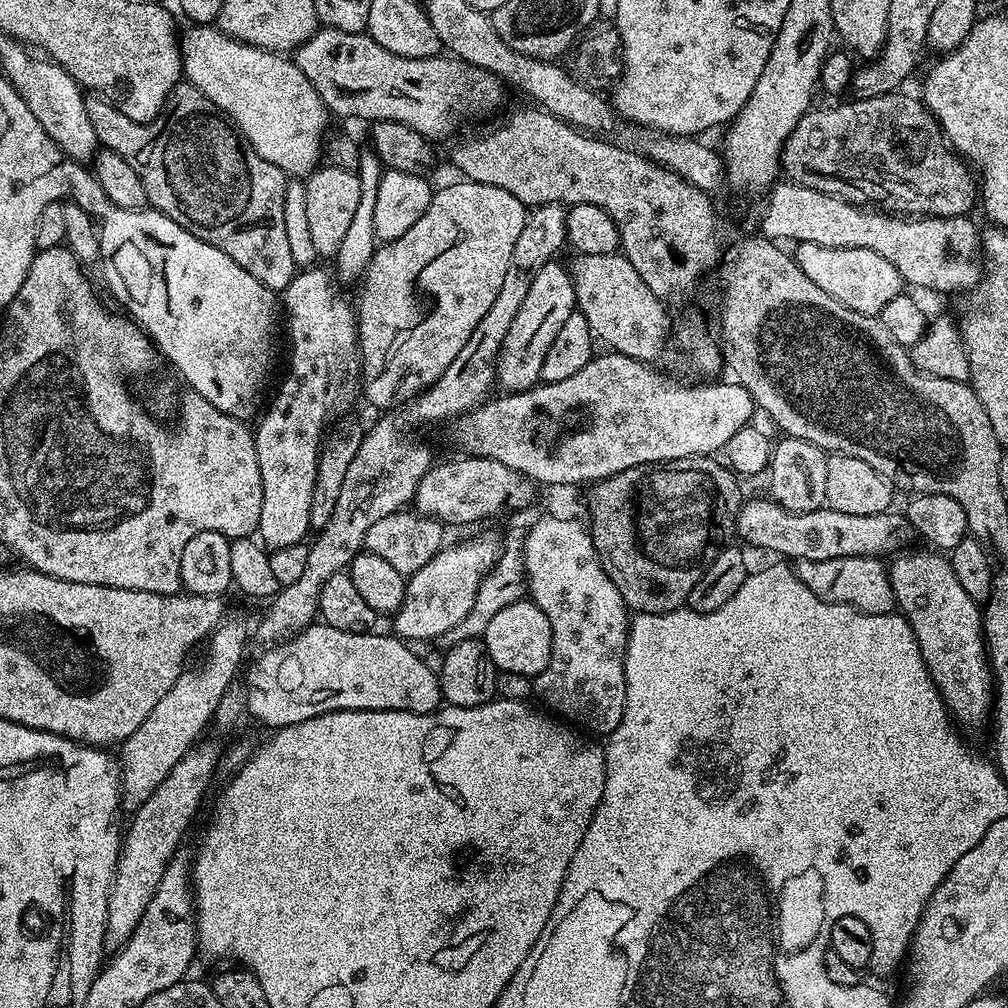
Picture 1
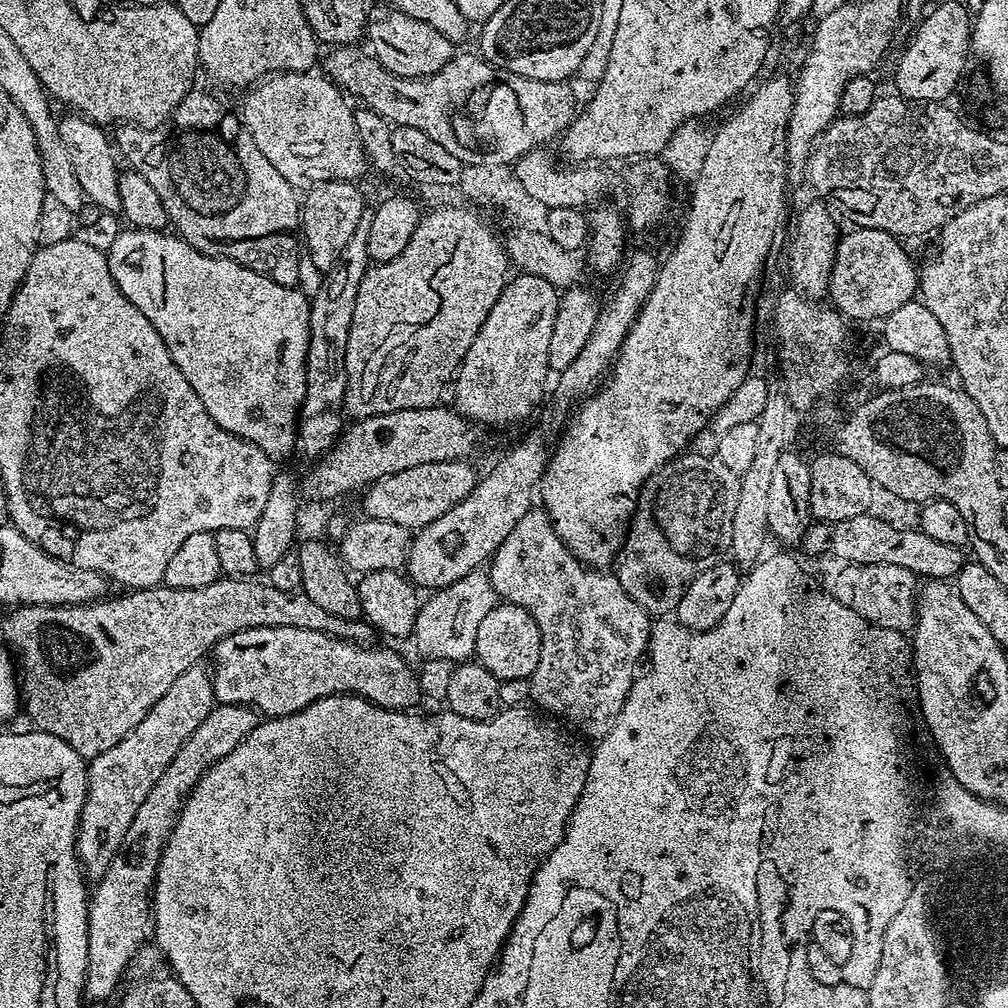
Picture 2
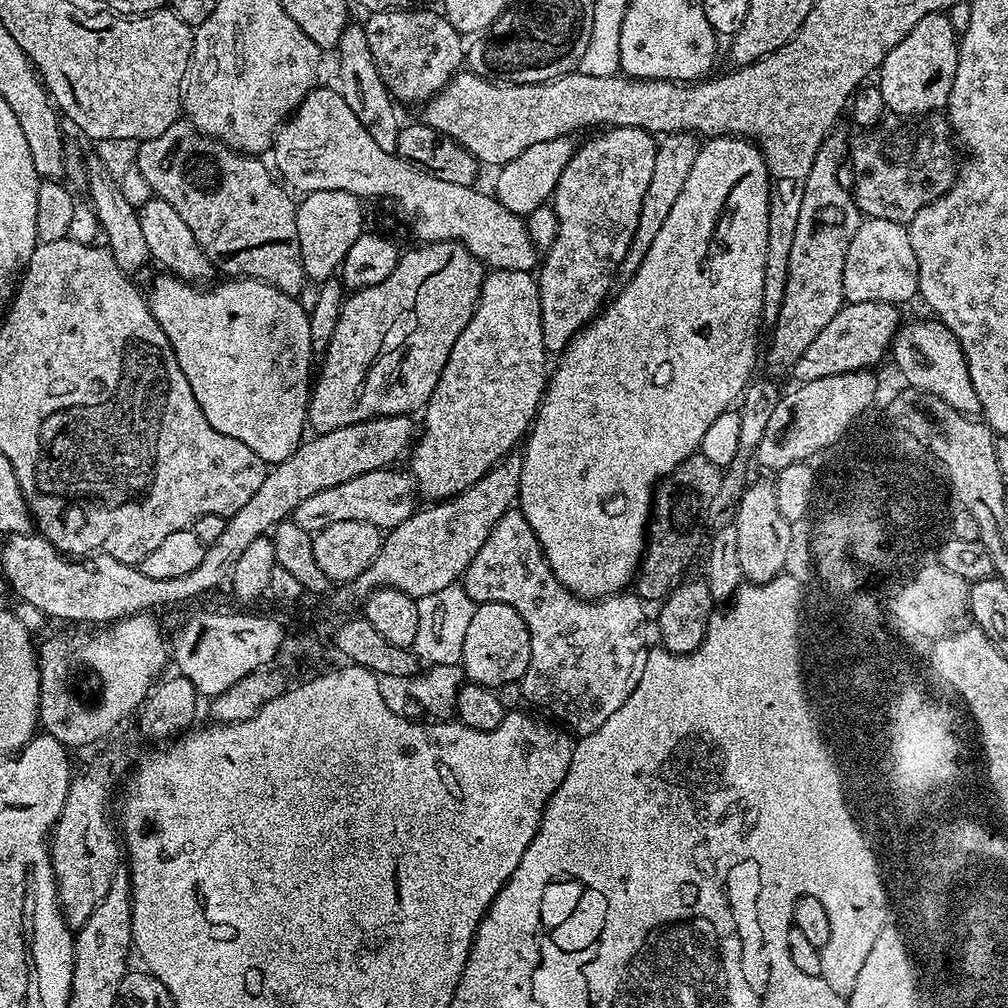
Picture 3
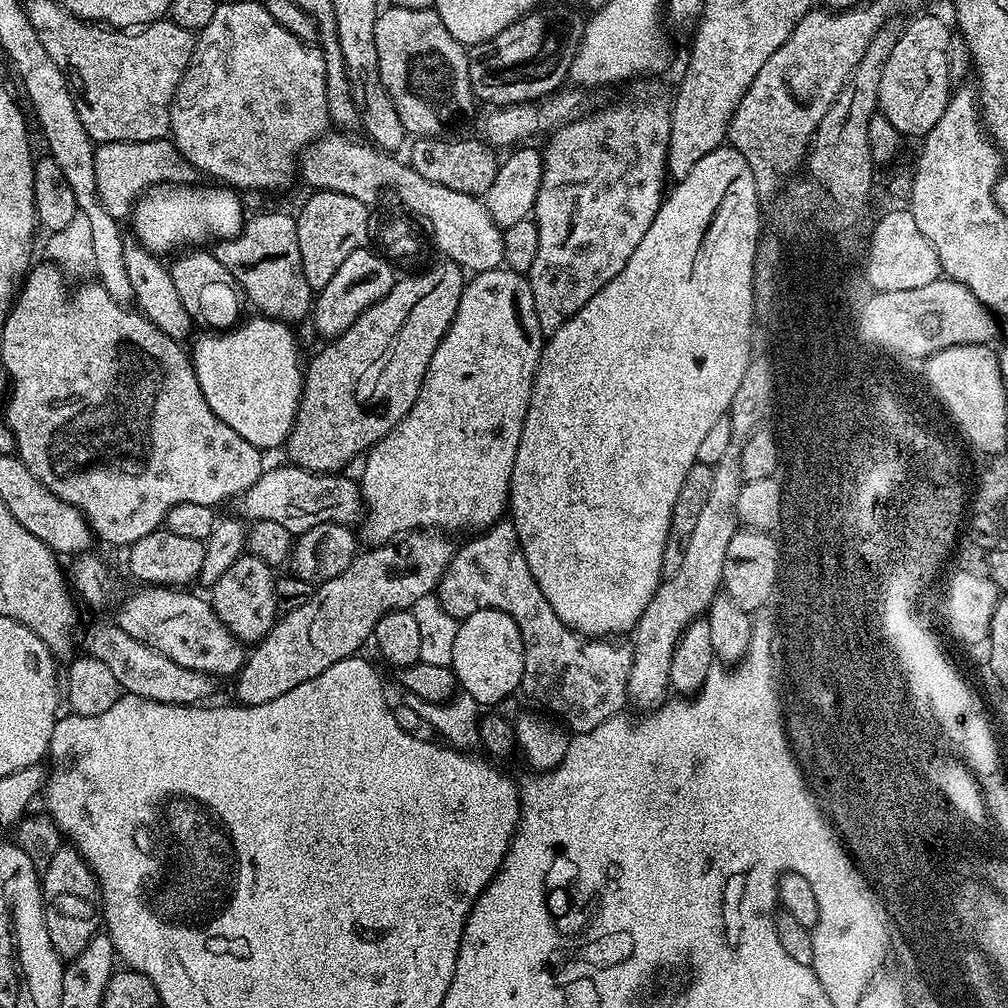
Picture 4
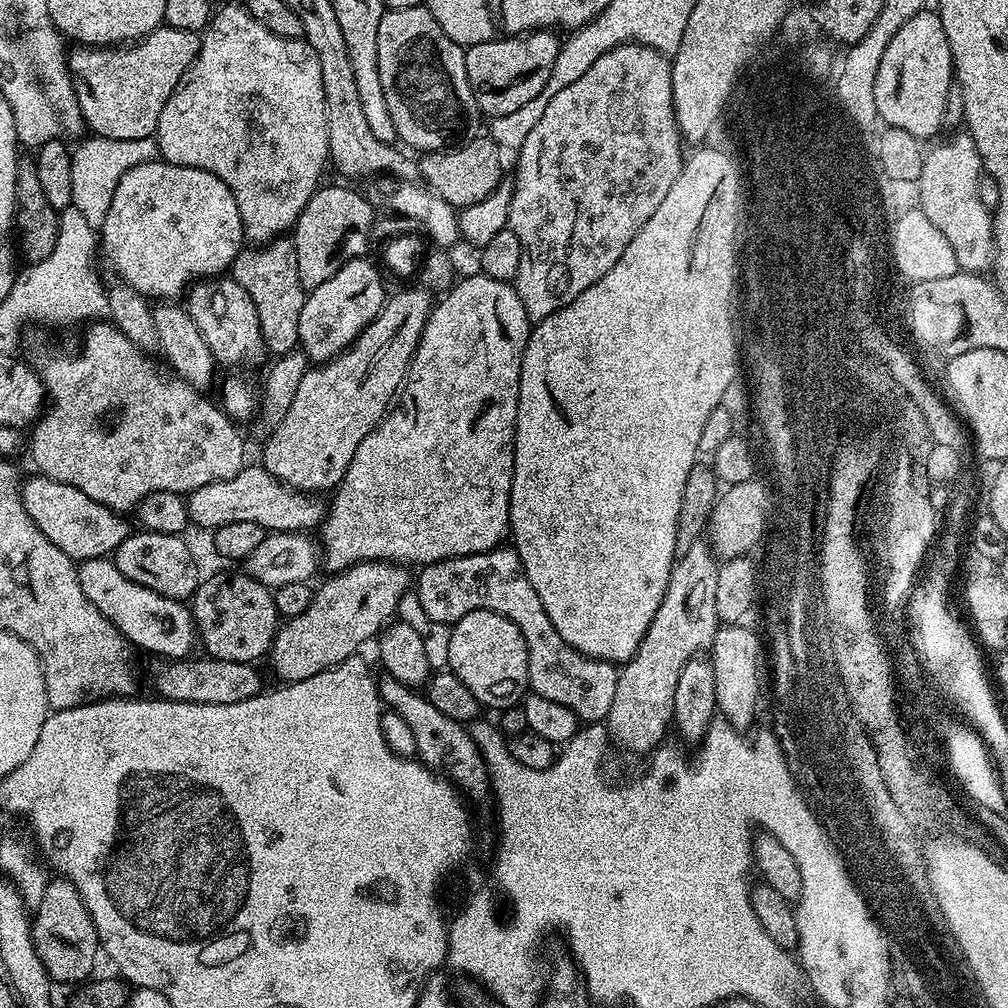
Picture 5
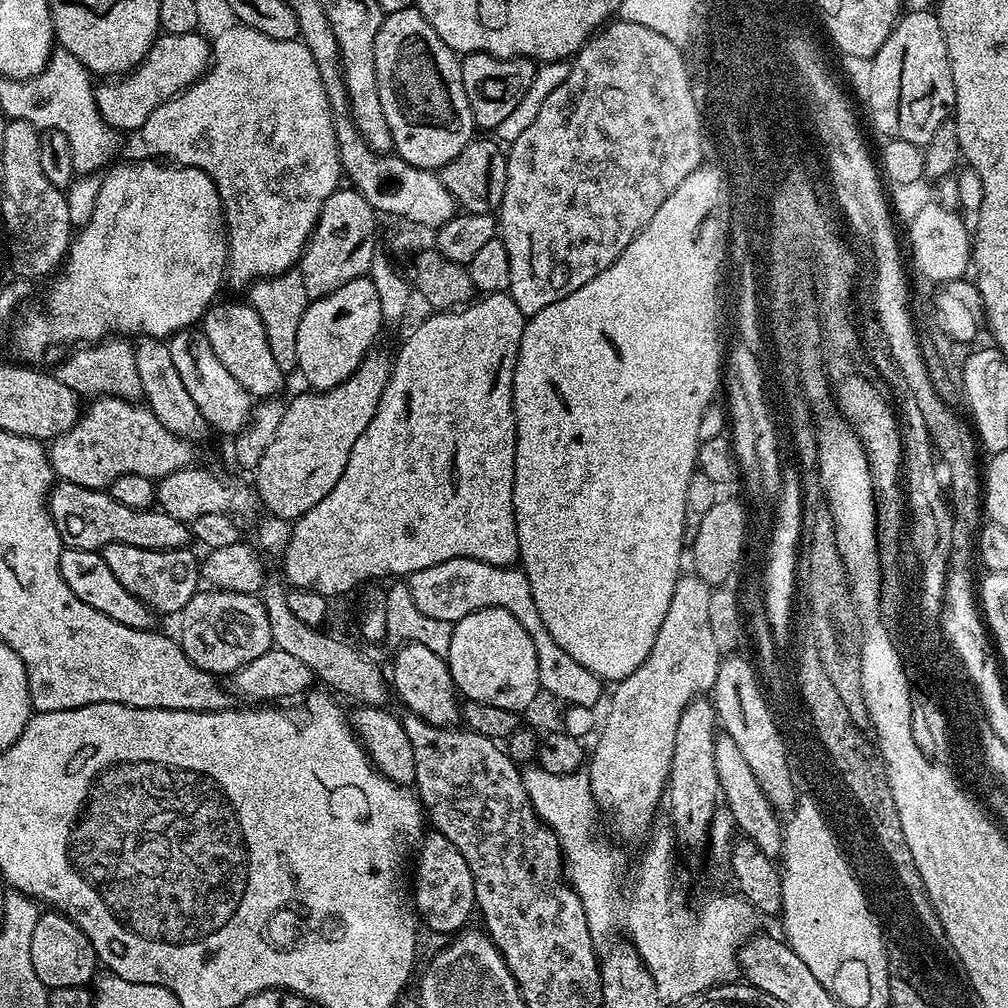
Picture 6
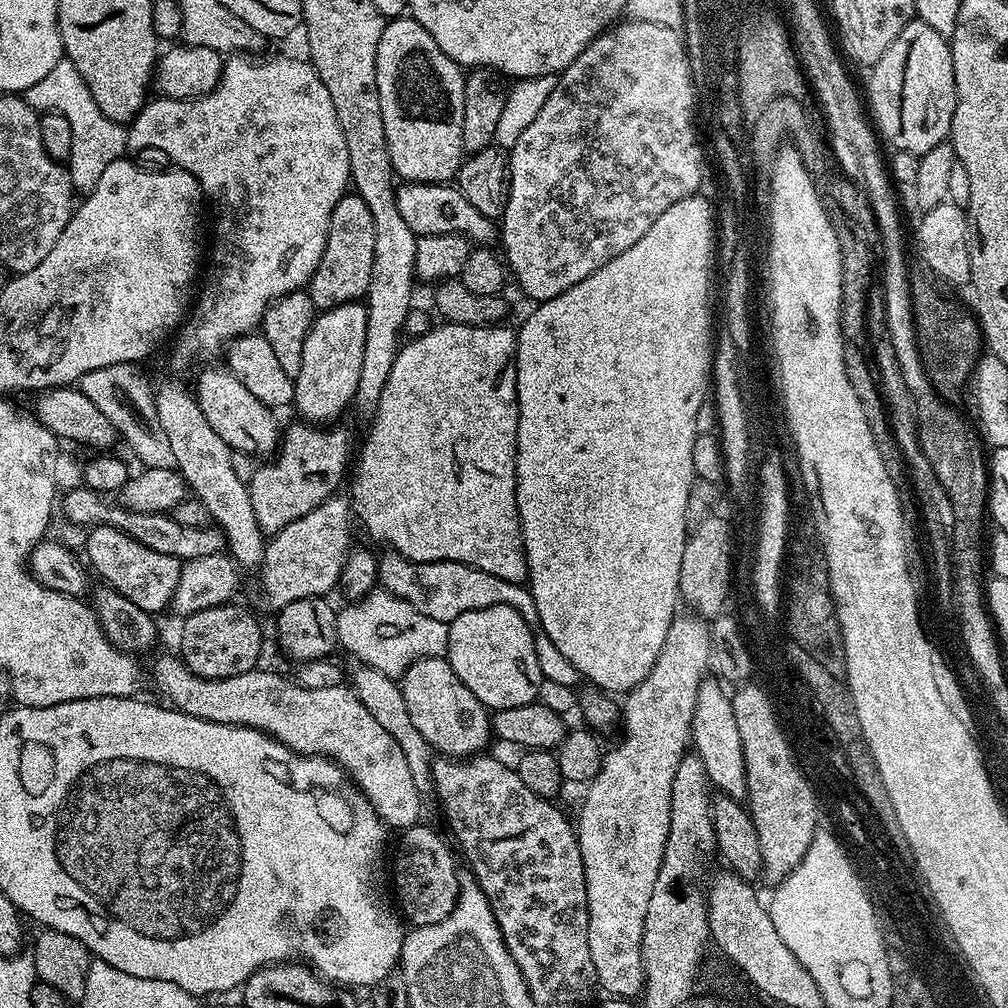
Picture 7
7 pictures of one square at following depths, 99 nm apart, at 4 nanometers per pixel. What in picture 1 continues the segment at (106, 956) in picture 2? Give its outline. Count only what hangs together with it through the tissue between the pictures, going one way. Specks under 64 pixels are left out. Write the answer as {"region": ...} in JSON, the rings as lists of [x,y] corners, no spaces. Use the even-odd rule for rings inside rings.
{"region":[[[197,743],[166,774],[165,780],[139,808],[131,813],[132,825],[126,828],[122,836],[120,857],[116,863],[116,873],[112,879],[112,889],[106,910],[108,928],[104,931],[104,942],[109,949],[118,950],[134,934],[166,866],[172,861],[176,849],[181,847],[184,831],[192,824],[200,803],[204,800],[204,791],[212,780],[212,775],[222,764],[222,748],[216,744]]]}

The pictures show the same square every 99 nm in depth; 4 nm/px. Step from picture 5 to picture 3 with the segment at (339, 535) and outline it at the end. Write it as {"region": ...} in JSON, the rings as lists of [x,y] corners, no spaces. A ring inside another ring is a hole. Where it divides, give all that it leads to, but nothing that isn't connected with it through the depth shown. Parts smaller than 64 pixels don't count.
{"region":[[[501,268],[489,271],[484,278],[484,285],[480,288],[480,298],[470,322],[466,322],[466,330],[458,334],[458,342],[454,342],[454,350],[450,350],[450,358],[442,370],[442,378],[438,378],[438,386],[434,394],[428,399],[428,403],[422,409],[424,416],[424,433],[415,437],[410,449],[412,456],[412,468],[410,475],[416,485],[416,491],[425,501],[439,502],[450,500],[459,492],[465,492],[474,482],[478,482],[495,464],[499,464],[505,456],[513,451],[512,448],[521,443],[527,437],[532,421],[536,418],[536,411],[540,408],[540,402],[544,399],[546,387],[546,368],[544,372],[544,359],[546,353],[542,342],[542,310],[540,309],[540,285],[537,277],[532,272],[519,272],[518,270],[502,270]]]}

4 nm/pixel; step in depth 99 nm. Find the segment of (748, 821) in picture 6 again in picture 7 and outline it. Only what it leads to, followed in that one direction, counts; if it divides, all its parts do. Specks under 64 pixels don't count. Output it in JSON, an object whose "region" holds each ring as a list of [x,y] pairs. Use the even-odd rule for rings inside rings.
{"region":[[[706,678],[700,683],[698,698],[692,714],[690,744],[695,755],[702,758],[706,766],[708,783],[712,785],[713,789],[717,793],[743,801],[748,795],[748,783],[742,754],[742,737],[738,735],[738,722],[734,722],[731,695],[727,691],[724,693],[723,686],[725,687],[716,678]]]}

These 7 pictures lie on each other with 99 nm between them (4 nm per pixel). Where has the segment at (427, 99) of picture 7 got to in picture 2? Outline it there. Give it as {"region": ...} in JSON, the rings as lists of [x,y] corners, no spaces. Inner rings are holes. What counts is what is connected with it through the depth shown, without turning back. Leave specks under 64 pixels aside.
{"region":[[[384,2],[368,9],[368,27],[366,29],[367,47],[371,55],[375,56],[386,70],[398,74],[402,78],[423,80],[425,76],[433,76],[446,62],[450,62],[454,55],[454,46],[438,30],[426,26],[426,22],[417,22],[402,14],[402,10],[393,8],[391,3]]]}

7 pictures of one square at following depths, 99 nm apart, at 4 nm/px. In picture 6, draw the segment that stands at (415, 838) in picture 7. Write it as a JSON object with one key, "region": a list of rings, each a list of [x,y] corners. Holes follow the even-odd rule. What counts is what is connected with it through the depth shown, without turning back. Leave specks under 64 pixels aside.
{"region":[[[432,830],[425,835],[415,853],[414,868],[415,864],[416,881],[411,881],[410,888],[423,927],[425,924],[429,928],[427,931],[432,934],[459,933],[467,925],[464,923],[477,911],[474,878],[470,874],[470,866],[466,866],[466,858],[462,858],[458,846],[454,846],[450,838]]]}

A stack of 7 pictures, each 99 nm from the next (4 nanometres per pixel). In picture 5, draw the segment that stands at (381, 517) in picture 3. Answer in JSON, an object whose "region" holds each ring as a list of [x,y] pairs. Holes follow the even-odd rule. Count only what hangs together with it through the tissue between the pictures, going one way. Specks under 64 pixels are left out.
{"region":[[[245,466],[229,480],[210,482],[187,493],[188,518],[207,530],[230,526],[230,522],[258,522],[268,532],[303,532],[323,525],[326,500],[323,495],[298,492],[276,480],[263,466]]]}

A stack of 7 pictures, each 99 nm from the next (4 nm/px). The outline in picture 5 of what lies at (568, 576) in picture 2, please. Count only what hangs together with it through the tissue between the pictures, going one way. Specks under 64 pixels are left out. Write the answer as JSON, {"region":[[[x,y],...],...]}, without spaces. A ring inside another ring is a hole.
{"region":[[[501,546],[482,554],[440,560],[437,564],[423,565],[419,572],[414,591],[418,602],[422,602],[422,610],[434,622],[451,626],[479,608],[508,616],[526,642],[529,689],[537,696],[550,698],[550,702],[558,702],[558,706],[566,706],[566,710],[574,710],[577,721],[607,721],[610,706],[614,706],[614,694],[618,694],[617,665],[574,650],[554,630],[554,622],[550,622],[550,614],[542,607],[542,598],[534,594],[534,586],[526,578],[515,547]]]}

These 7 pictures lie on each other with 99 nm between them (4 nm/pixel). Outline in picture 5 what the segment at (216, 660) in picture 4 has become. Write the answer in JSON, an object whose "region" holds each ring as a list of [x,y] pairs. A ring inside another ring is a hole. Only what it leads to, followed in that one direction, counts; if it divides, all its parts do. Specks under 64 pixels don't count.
{"region":[[[106,556],[79,561],[76,573],[82,594],[94,602],[94,607],[123,634],[133,649],[153,652],[156,658],[184,658],[192,652],[192,647],[197,647],[196,623],[185,601],[166,598],[154,590],[146,590],[146,586],[138,586],[138,582],[130,582],[118,570],[115,559]]]}

